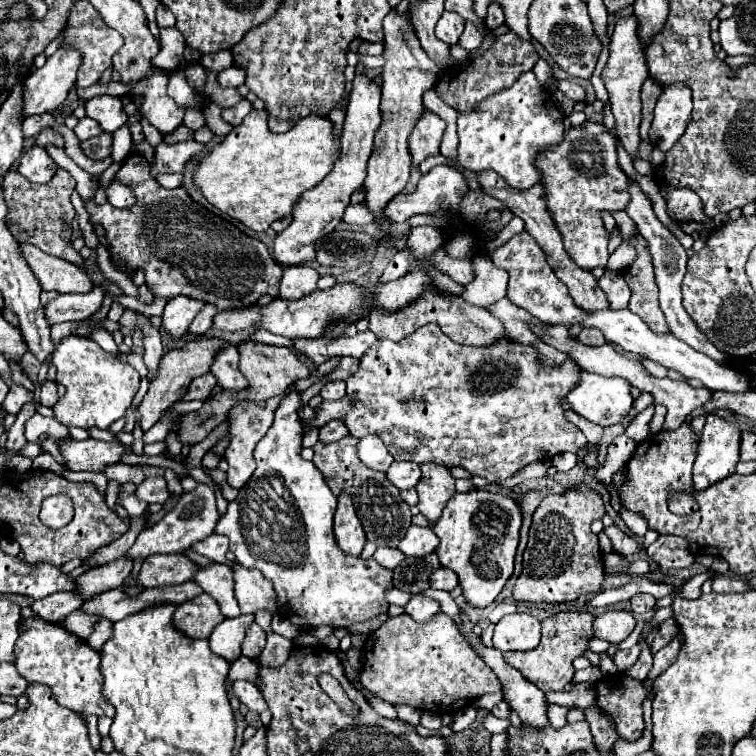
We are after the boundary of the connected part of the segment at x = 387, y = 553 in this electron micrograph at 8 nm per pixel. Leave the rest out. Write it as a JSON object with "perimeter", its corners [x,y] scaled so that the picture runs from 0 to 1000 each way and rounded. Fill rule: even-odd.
{"perimeter":[[[500,722],[493,737],[499,745],[504,745],[507,750],[515,750],[515,753],[522,753],[536,739],[536,734],[530,734],[528,726],[517,726],[517,724],[509,722]]]}

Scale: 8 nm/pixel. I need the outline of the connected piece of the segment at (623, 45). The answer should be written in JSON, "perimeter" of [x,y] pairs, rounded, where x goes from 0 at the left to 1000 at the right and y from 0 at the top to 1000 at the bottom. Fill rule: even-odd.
{"perimeter":[[[827,22],[827,25],[816,25],[813,30],[813,41],[808,49],[808,73],[806,81],[795,97],[800,118],[806,123],[806,134],[808,134],[808,147],[813,152],[813,173],[816,181],[824,192],[824,197],[829,200],[829,205],[835,210],[845,208],[845,192],[848,192],[848,181],[845,181],[845,163],[848,163],[848,112],[851,107],[858,102],[856,99],[856,83],[853,83],[853,73],[845,57],[845,46],[843,46],[843,25],[840,22]]]}

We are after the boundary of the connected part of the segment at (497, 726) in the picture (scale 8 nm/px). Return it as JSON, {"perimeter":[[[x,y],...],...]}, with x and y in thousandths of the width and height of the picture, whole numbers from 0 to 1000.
{"perimeter":[[[644,946],[642,948],[642,954],[639,954],[639,962],[652,972],[652,970],[668,970],[668,964],[676,959],[676,954],[673,951],[660,951],[660,948],[655,948],[655,946]]]}

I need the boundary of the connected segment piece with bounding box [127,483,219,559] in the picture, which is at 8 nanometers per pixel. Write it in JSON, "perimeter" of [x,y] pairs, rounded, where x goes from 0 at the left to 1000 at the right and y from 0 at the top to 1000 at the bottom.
{"perimeter":[[[261,639],[255,649],[247,649],[237,657],[234,668],[205,694],[197,700],[189,700],[179,716],[179,721],[171,726],[168,737],[181,739],[181,737],[197,737],[202,731],[239,731],[250,726],[258,716],[271,713],[274,708],[282,705],[284,694],[290,687],[287,676],[287,660],[284,660],[284,647],[271,639]]]}

